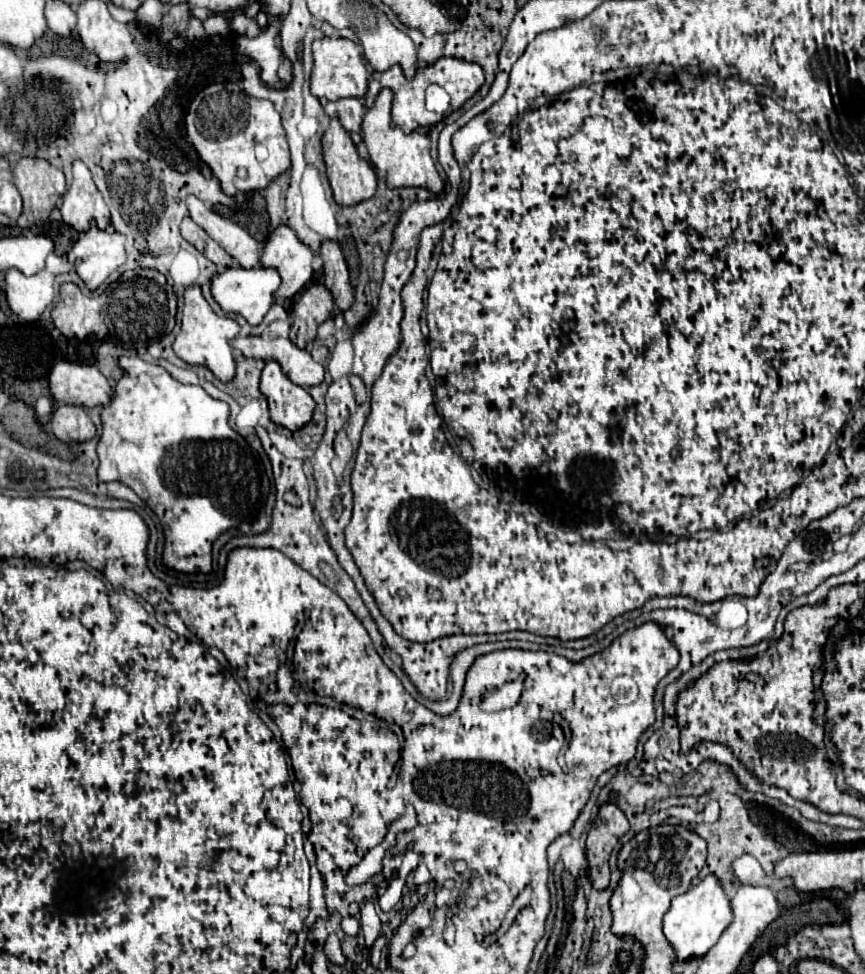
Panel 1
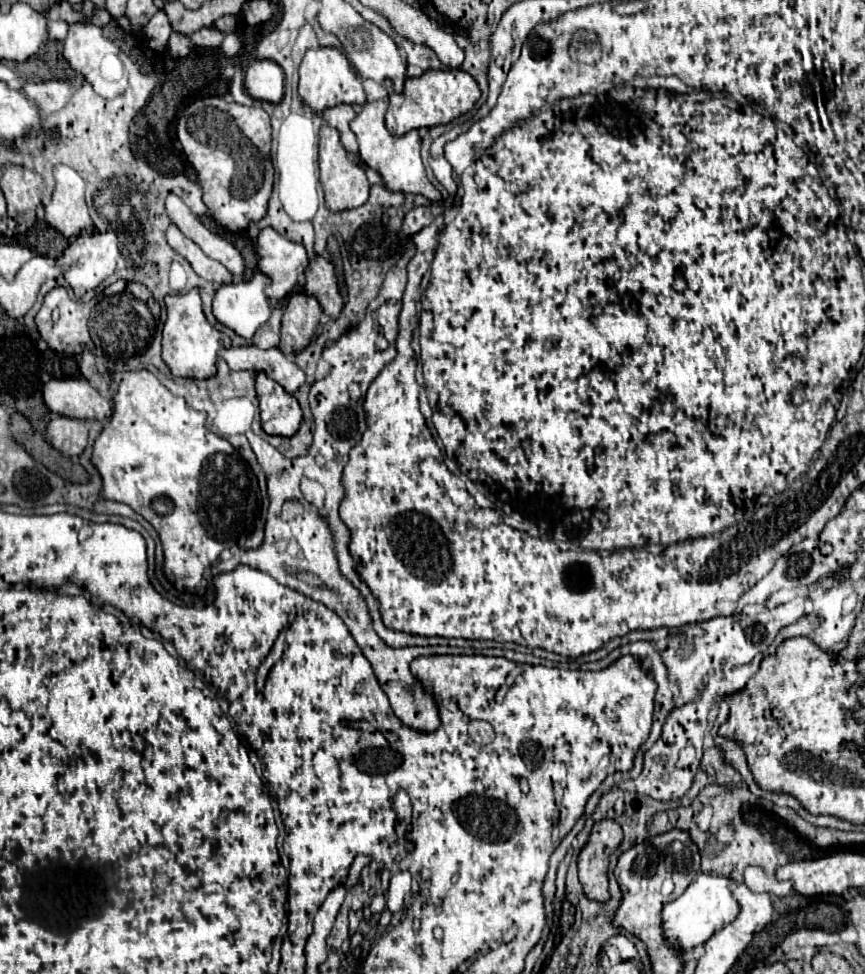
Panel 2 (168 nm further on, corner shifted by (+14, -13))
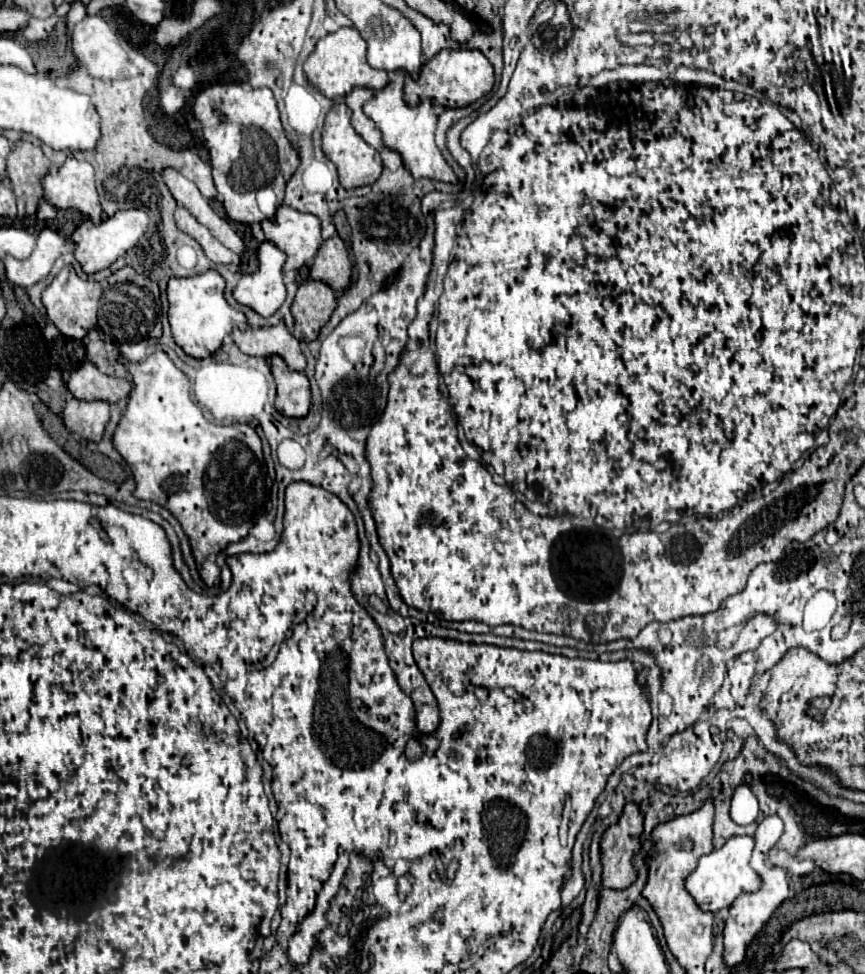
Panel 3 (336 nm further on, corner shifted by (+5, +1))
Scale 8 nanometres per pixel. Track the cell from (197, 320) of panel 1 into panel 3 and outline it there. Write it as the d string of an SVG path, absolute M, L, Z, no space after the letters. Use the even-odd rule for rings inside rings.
M206 270L204 274L192 278L172 278L168 282L168 320L172 326L172 336L176 344L192 358L208 358L220 346L226 334L234 326L248 326L242 312L228 306L224 300L224 280L216 270Z

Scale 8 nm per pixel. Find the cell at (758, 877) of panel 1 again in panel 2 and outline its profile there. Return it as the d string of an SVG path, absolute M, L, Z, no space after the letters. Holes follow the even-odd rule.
M759 866L745 868L743 880L753 892L769 892L773 896L787 896L791 890L791 882L779 882L773 876L767 876L765 870Z

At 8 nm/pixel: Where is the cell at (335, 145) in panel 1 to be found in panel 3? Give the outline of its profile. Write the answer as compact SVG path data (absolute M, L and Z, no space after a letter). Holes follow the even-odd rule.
M334 104L332 110L326 114L324 132L322 132L322 150L324 150L326 158L330 162L334 162L334 166L338 168L340 184L346 190L374 184L380 178L380 174L382 174L382 158L380 158L380 152L374 150L372 146L368 146L362 140L362 136L354 132L354 128L350 124L350 110L346 108L346 104Z

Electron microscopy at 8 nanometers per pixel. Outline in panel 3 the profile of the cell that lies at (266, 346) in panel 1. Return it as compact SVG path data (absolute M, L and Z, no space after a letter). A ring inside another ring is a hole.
M284 324L270 328L248 328L246 332L232 330L236 346L248 356L280 356L290 370L302 372L306 368L306 358L300 348L300 342L286 330Z

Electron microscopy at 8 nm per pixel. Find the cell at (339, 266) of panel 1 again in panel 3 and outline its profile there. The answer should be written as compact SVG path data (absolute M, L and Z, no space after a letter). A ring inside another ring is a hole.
M332 236L322 242L310 268L310 276L314 280L326 282L336 294L342 294L350 286L350 274L352 264L344 242L338 236Z

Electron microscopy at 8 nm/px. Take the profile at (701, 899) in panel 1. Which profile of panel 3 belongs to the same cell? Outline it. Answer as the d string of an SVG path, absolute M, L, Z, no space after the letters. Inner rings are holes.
M734 836L728 838L722 848L716 848L700 858L696 870L686 878L686 890L700 910L718 912L722 908L728 908L740 894L756 892L760 888L758 874L750 868L752 848L754 848L752 836Z

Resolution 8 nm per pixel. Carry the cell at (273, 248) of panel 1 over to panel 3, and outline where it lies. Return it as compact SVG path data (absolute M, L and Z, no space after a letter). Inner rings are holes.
M280 206L274 220L264 220L262 230L268 242L276 244L288 258L284 272L310 264L320 248L320 220L312 214Z

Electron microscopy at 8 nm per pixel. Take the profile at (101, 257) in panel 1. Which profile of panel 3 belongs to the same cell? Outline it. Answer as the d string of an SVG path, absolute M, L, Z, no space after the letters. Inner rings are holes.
M122 210L100 224L92 224L90 220L84 220L72 234L72 240L76 244L74 256L86 274L94 274L98 270L108 268L112 262L124 256L126 250L130 250L140 240L146 228L148 228L148 216L142 210Z

